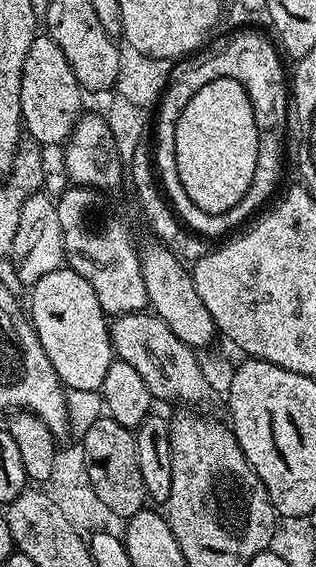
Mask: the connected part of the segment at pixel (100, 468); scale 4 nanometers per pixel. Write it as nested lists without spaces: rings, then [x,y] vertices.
[[[102,415],[80,438],[79,446],[85,452],[90,485],[102,506],[105,504],[120,519],[134,517],[140,509],[146,508],[147,494],[143,475],[139,475],[139,455],[134,430],[115,423],[113,417]]]

